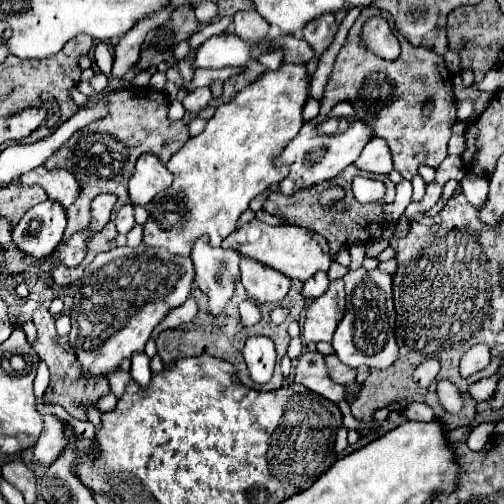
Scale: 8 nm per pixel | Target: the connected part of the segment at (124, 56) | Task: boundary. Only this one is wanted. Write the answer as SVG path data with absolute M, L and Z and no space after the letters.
M164 9L162 13L146 17L134 29L130 29L126 33L126 37L120 39L120 43L114 47L114 65L112 65L112 73L116 77L122 77L128 69L134 67L134 63L138 61L140 45L142 45L146 33L160 27L162 23L166 23L170 19L170 13L172 13L172 9Z

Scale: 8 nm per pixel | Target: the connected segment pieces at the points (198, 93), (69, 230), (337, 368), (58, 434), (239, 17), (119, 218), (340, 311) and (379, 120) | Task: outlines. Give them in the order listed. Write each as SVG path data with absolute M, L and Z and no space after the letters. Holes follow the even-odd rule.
M200 87L200 89L192 89L192 91L184 97L182 105L184 105L186 113L200 113L200 111L208 105L210 99L212 99L210 89L208 89L208 87Z
M78 201L72 203L68 209L66 209L66 215L68 215L68 227L64 231L64 239L68 239L70 235L74 235L76 231L84 229L88 225L88 219L90 215L88 213L78 213Z
M326 355L324 361L326 361L326 367L328 367L330 379L334 383L346 385L346 383L352 383L356 379L356 371L352 367L346 367L344 363L340 363L340 359L336 355Z
M44 415L44 431L34 447L34 455L40 463L50 465L52 461L58 459L58 455L62 453L62 449L68 443L68 423L54 417L54 415Z
M238 11L234 15L236 35L244 37L244 41L262 41L268 37L270 25L256 11Z
M126 203L126 205L120 207L120 211L118 211L118 215L116 215L116 227L118 227L118 233L126 235L134 225L136 225L136 221L134 221L134 207Z
M342 279L332 281L324 295L310 301L302 325L302 337L306 339L306 343L332 341L334 329L340 323L340 317L344 317L344 305L346 293Z
M366 7L360 11L360 17L350 27L346 43L342 45L336 57L324 99L320 101L320 115L328 115L338 101L350 101L358 111L360 119L368 121L370 117L370 125L374 127L376 137L386 139L394 157L394 169L404 179L412 179L418 173L420 163L436 169L446 157L448 139L452 137L452 127L456 123L452 73L446 69L444 57L424 47L410 45L408 39L396 31L396 27L394 35L400 37L402 43L402 53L396 61L384 61L376 57L372 51L364 49L360 45L360 31L364 21L374 15L384 17L390 23L390 27L394 27L392 15L382 9ZM426 101L432 103L432 111L428 117L424 117Z

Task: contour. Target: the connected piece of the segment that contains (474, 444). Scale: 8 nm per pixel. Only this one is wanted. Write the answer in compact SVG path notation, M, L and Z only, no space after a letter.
M483 423L473 428L468 435L466 444L473 451L480 451L493 435L495 423Z

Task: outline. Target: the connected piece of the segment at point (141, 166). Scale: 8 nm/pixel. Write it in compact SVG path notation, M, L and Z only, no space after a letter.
M144 153L136 163L136 173L128 183L128 193L134 205L146 205L154 199L156 193L168 189L172 183L172 173L166 165L154 155Z

